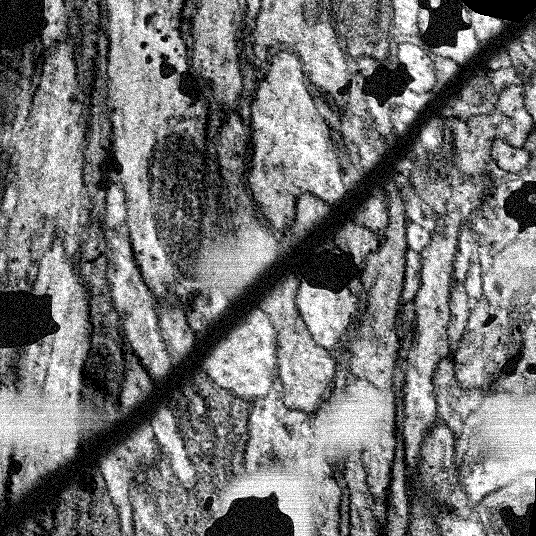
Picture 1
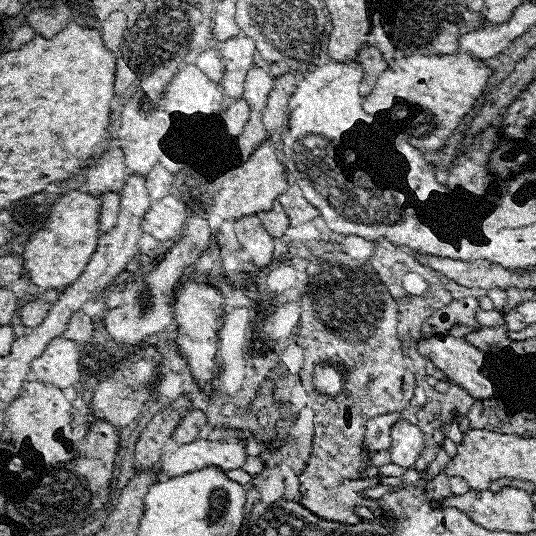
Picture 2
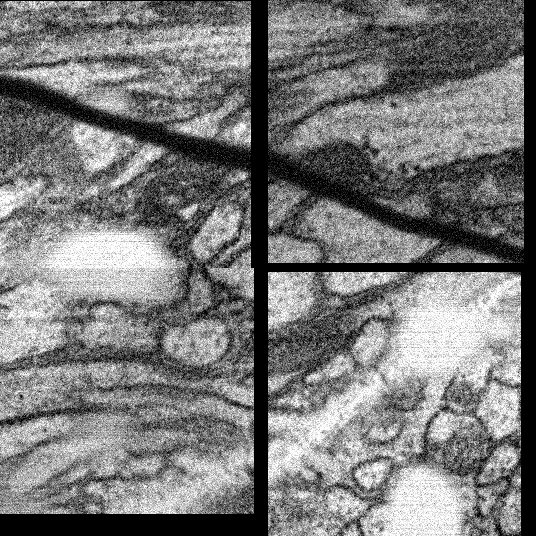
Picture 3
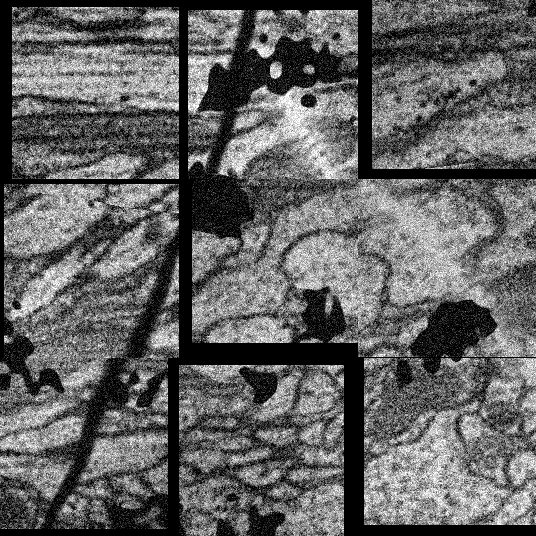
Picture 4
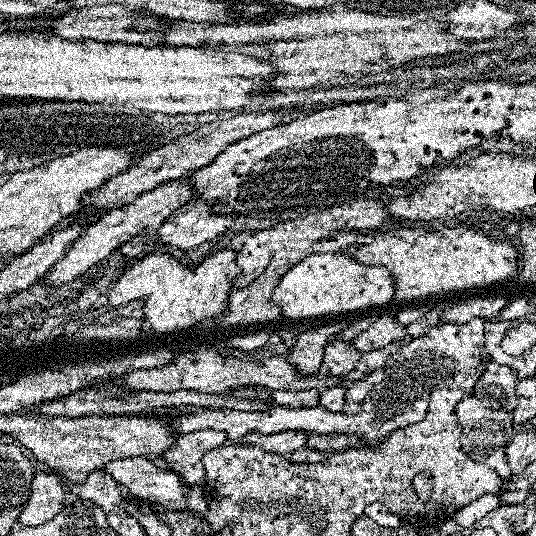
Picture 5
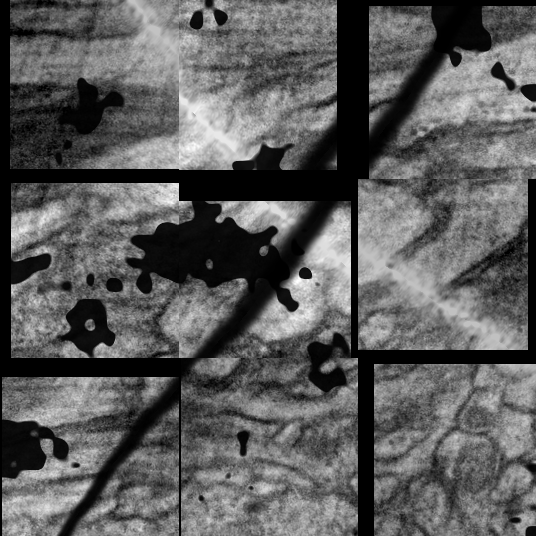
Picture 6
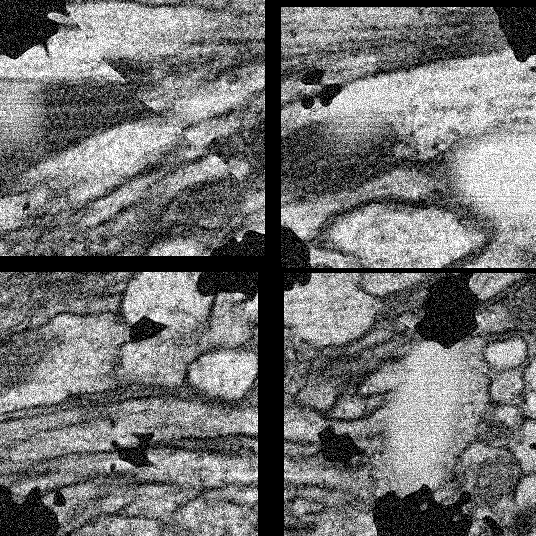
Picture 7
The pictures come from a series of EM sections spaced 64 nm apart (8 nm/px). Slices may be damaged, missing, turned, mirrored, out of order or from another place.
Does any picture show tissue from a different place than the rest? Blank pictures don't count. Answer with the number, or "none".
2

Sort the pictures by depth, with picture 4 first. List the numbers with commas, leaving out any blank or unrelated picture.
4, 5, 1, 7, 6, 3

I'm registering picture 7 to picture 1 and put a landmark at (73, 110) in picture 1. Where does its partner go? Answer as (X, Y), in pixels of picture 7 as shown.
(397, 33)

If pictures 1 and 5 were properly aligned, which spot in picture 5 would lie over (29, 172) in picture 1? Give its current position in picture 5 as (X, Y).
(309, 22)

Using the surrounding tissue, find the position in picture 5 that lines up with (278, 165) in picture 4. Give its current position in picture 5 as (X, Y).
(276, 171)

